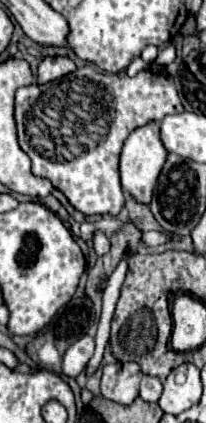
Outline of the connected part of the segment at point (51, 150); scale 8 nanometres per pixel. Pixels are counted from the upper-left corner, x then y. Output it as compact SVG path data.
M86 65L74 73L62 77L60 81L50 81L44 85L28 85L16 91L16 127L18 143L22 151L28 153L32 161L32 173L36 177L48 179L56 189L60 189L70 205L84 215L112 215L116 217L124 203L124 191L118 179L118 159L126 137L148 121L162 121L166 115L182 113L184 107L178 99L174 79L164 73L140 71L134 77L128 77L126 71L116 75L100 73L94 67Z

